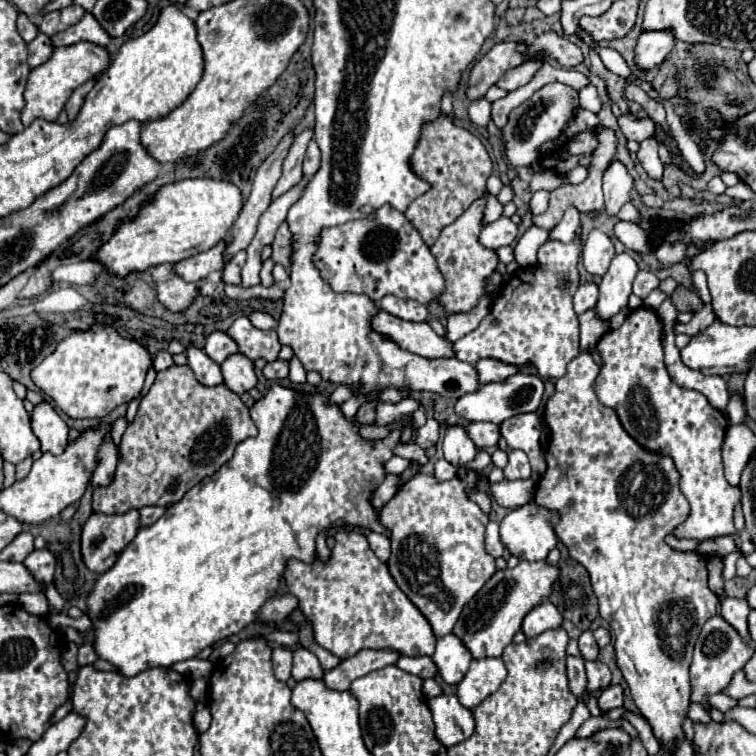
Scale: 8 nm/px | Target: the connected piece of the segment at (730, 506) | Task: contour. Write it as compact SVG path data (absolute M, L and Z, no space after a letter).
M639 307L627 315L621 327L601 335L595 351L601 355L603 367L595 381L595 393L603 405L615 409L637 443L673 457L681 473L681 491L691 503L689 519L673 535L699 541L733 535L733 511L741 501L741 487L733 487L723 475L721 449L729 427L727 415L711 407L703 393L687 391L673 383L663 361L663 323L651 311L649 307Z

